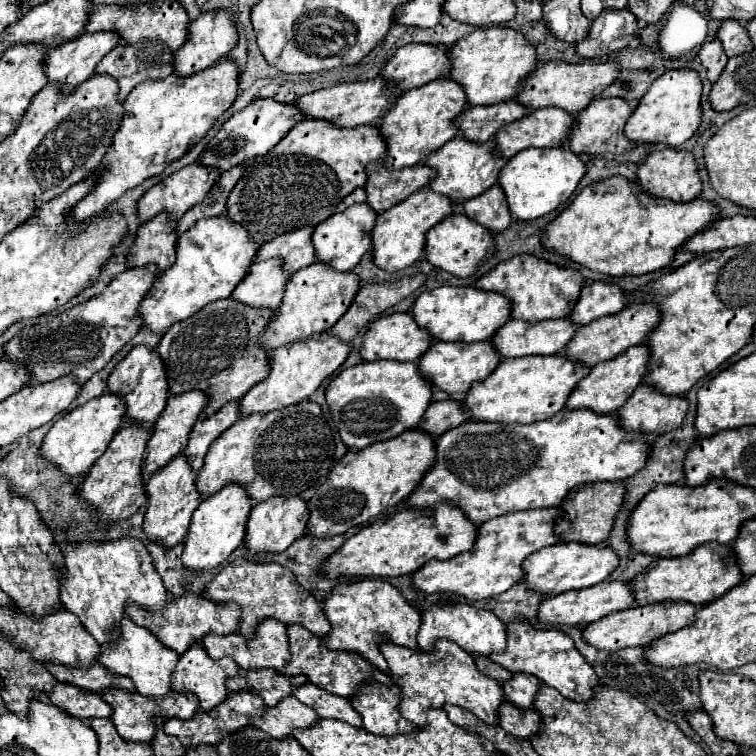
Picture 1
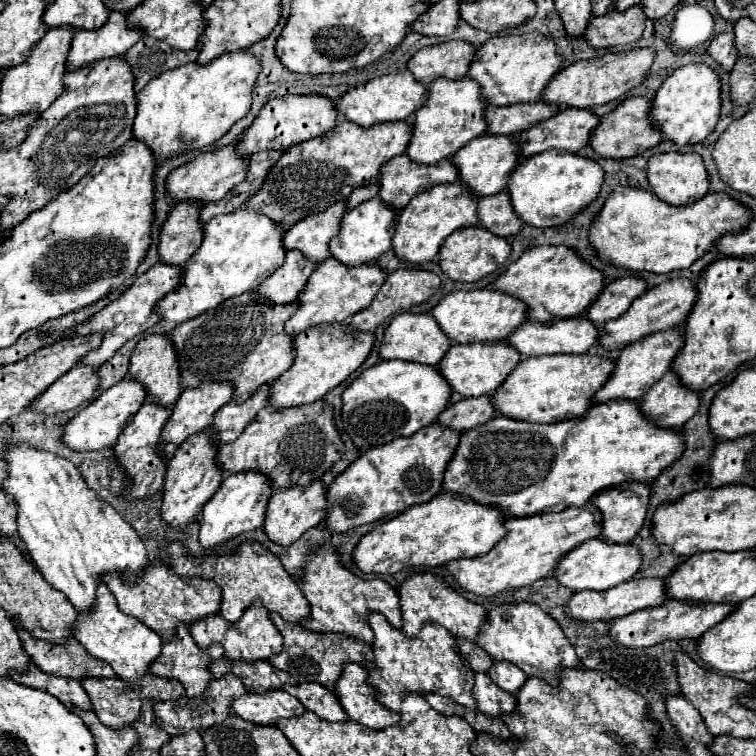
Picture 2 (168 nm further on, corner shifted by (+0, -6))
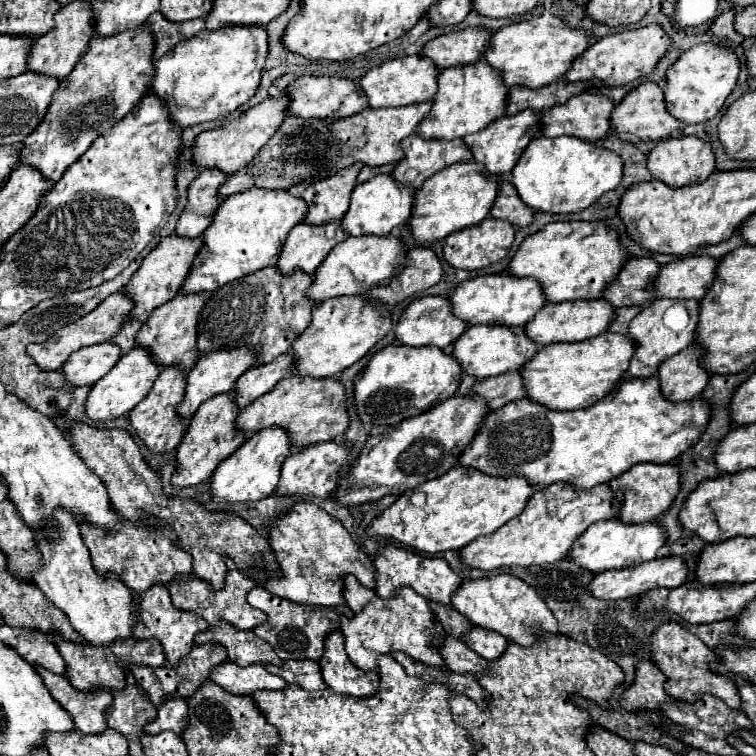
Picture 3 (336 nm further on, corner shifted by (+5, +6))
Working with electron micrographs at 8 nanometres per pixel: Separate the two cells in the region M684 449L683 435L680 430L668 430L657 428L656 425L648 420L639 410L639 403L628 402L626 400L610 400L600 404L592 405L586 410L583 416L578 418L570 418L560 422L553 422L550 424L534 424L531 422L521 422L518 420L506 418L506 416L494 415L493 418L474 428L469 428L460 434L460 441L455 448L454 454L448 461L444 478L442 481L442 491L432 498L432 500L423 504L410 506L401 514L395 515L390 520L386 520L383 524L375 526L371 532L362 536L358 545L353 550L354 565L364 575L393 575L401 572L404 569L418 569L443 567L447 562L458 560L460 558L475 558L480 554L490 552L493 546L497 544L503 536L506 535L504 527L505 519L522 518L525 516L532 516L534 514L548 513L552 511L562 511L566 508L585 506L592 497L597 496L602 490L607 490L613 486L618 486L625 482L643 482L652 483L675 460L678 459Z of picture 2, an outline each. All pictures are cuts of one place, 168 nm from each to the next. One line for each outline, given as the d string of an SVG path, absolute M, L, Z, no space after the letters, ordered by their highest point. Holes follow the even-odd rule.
M610 400L592 405L583 416L550 424L534 424L494 415L493 418L460 434L460 441L448 461L441 493L470 498L483 506L498 509L503 518L585 506L602 490L625 482L652 483L684 449L680 430L657 428L639 410L639 403Z
M439 493L428 502L410 506L362 536L353 550L353 564L364 575L393 575L404 569L443 567L453 560L490 552L506 535L504 524L505 518L498 509L463 496Z

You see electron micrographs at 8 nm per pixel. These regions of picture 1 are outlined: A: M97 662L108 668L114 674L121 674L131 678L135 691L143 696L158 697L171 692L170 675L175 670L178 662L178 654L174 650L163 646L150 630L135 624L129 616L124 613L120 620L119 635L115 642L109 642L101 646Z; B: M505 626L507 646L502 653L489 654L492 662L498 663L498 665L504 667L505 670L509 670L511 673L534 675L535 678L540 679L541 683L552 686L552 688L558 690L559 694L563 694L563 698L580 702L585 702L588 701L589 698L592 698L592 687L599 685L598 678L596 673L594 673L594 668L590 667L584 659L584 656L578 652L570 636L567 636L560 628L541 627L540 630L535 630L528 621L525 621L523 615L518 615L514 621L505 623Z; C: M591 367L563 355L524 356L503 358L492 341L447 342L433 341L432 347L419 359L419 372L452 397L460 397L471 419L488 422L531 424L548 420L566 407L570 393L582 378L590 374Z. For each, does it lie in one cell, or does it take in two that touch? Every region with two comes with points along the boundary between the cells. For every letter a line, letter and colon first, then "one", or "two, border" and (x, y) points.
A: one
B: one
C: two, border (503, 359), (483, 380), (476, 382), (462, 398)

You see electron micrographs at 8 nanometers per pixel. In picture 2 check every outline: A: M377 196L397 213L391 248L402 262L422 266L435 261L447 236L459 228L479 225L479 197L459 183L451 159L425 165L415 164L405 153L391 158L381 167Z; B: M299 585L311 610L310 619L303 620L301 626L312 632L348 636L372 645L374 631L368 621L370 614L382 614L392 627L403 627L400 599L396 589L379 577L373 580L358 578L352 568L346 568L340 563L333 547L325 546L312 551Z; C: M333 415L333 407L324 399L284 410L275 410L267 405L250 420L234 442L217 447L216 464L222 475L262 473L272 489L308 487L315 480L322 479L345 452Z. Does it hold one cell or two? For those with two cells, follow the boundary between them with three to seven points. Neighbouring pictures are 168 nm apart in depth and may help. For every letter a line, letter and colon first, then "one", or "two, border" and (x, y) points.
A: two, border (458, 181), (428, 187), (418, 192), (405, 206), (396, 212)
B: one
C: one

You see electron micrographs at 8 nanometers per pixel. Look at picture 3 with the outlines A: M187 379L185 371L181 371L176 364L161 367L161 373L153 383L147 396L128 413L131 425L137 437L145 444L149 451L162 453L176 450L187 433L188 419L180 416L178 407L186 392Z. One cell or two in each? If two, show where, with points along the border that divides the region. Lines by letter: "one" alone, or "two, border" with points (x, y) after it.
A: one

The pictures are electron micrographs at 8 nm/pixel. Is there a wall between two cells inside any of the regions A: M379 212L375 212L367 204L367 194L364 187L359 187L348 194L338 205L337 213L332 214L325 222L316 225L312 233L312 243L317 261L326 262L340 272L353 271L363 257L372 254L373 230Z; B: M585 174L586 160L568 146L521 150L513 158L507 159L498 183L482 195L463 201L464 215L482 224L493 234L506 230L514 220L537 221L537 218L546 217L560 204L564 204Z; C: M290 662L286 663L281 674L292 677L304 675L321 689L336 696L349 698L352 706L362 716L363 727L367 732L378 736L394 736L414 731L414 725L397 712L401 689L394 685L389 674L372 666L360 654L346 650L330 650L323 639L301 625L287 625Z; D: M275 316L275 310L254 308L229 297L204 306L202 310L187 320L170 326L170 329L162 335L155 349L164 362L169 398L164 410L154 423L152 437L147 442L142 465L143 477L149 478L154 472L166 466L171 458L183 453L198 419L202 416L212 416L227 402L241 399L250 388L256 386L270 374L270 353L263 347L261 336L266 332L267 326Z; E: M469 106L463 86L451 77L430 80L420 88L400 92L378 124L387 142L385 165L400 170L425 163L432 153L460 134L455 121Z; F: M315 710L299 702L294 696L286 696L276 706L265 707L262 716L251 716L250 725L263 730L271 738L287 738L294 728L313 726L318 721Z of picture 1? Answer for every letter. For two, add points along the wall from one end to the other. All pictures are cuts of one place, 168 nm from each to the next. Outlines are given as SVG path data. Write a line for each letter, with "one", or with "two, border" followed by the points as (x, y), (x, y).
A: two, border (366, 203), (353, 203), (343, 210), (337, 211)
B: two, border (497, 184), (503, 191), (510, 215), (514, 219)
C: two, border (391, 684), (378, 680), (365, 681), (349, 699)
D: two, border (169, 395), (190, 389), (202, 390), (208, 397), (202, 410), (203, 415)
E: one
F: one

